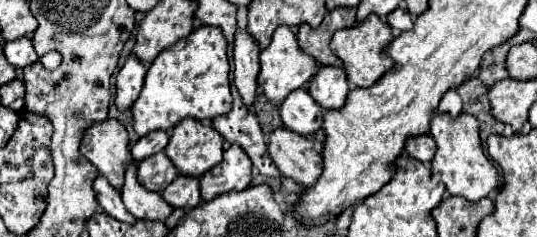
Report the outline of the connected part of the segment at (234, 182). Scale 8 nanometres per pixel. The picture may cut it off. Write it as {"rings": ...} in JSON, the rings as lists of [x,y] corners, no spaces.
{"rings":[[[231,145],[223,153],[223,161],[201,177],[203,201],[211,201],[227,191],[247,189],[251,185],[251,175],[251,159],[247,159],[247,153],[239,145]]]}

